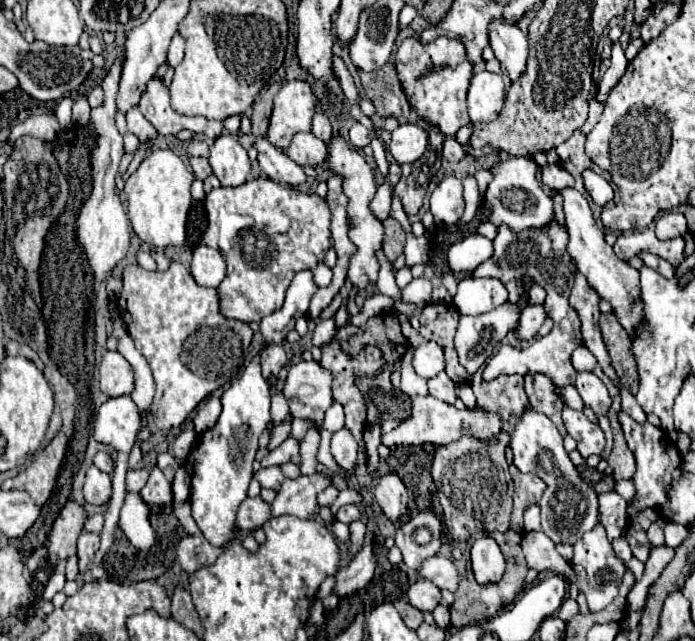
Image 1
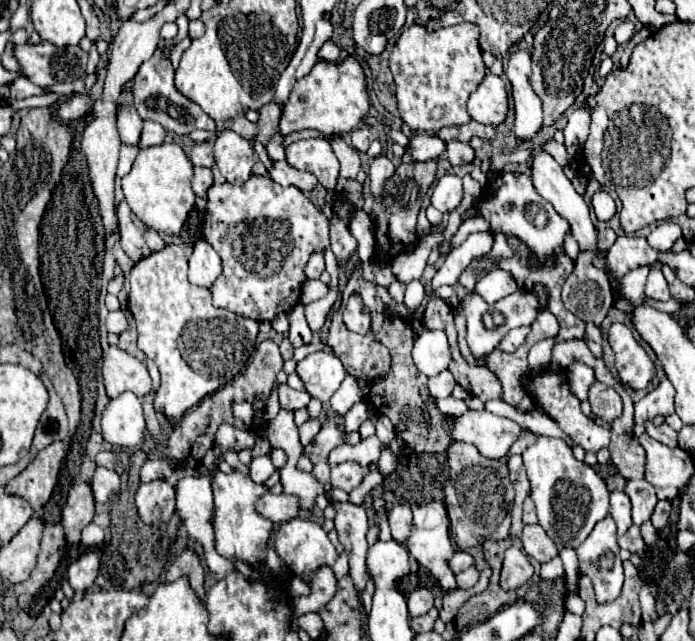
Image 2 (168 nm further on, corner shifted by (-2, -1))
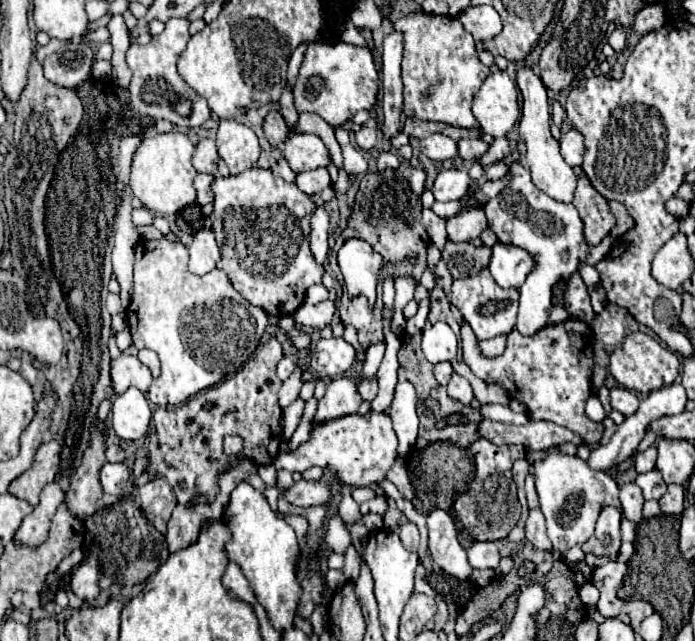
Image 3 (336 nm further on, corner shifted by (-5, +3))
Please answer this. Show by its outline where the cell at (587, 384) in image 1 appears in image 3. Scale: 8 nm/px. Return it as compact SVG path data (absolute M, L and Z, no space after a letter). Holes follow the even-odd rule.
M614 387L610 389L610 405L614 411L620 411L622 415L632 415L638 409L640 401L632 391L624 387Z

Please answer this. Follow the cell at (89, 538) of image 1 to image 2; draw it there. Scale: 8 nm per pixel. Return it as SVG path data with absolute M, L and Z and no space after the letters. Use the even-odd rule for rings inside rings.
M87 551L75 563L69 565L67 581L73 587L73 591L85 591L93 585L97 573L99 573L99 555Z

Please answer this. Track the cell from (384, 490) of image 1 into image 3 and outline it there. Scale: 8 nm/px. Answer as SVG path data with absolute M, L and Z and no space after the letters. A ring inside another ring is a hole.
M402 519L402 523L400 523L400 539L402 539L402 543L404 543L404 547L408 551L418 551L420 533L418 533L416 523L410 523L410 521Z

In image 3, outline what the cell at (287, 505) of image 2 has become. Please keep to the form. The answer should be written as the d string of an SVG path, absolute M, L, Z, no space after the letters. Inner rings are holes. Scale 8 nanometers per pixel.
M300 479L290 489L284 491L284 499L294 507L310 507L310 505L324 505L330 495L328 481L304 481Z

